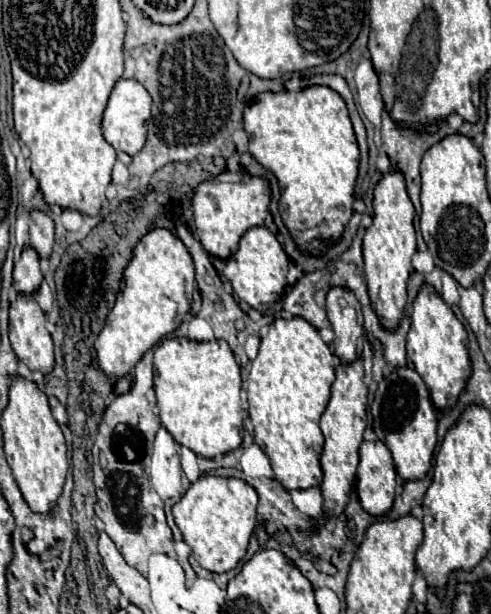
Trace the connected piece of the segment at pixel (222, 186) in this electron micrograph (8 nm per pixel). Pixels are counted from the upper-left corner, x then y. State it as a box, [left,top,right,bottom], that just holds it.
[192,171,270,259]

